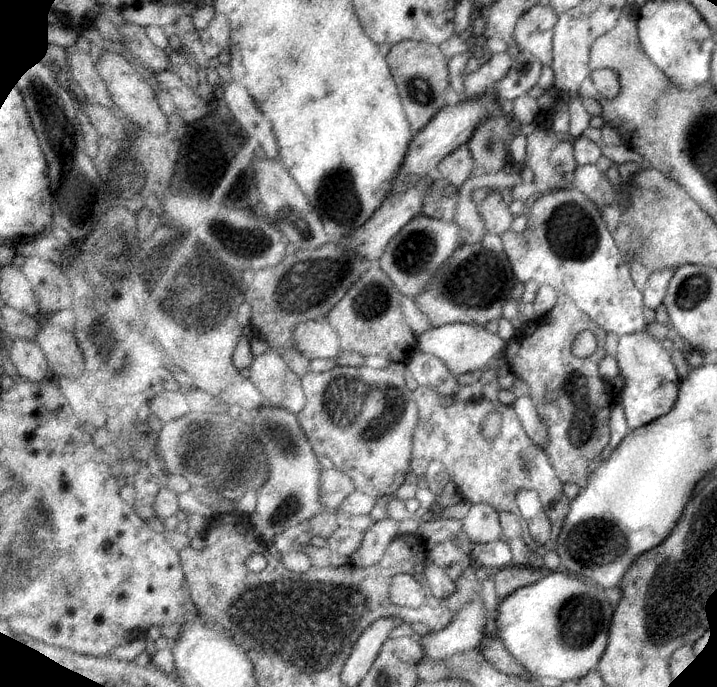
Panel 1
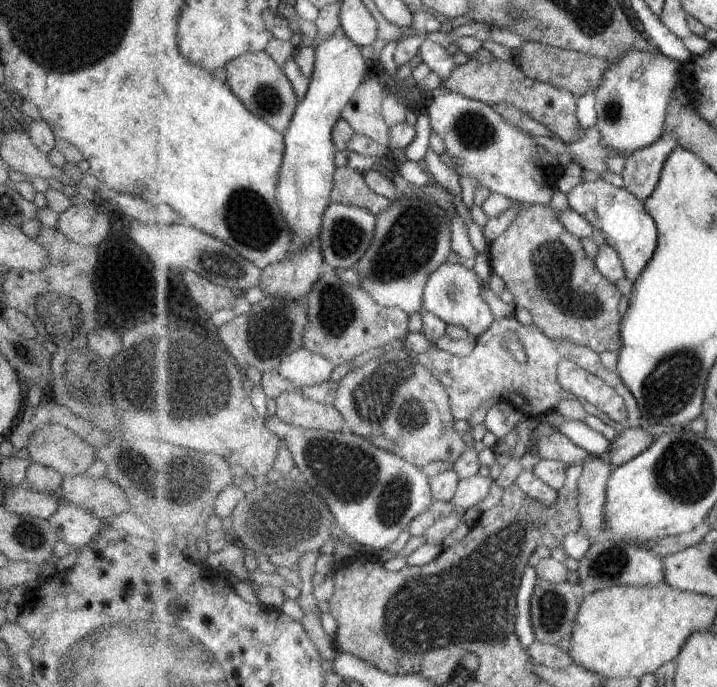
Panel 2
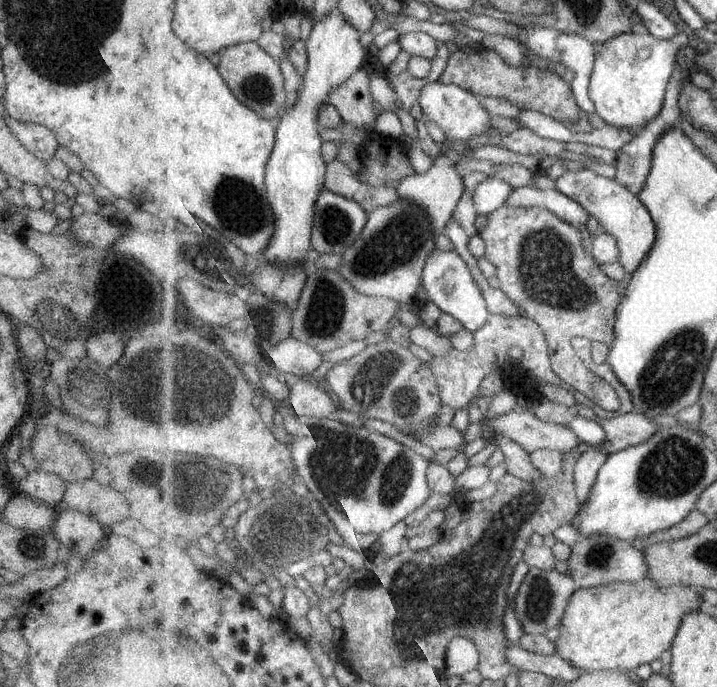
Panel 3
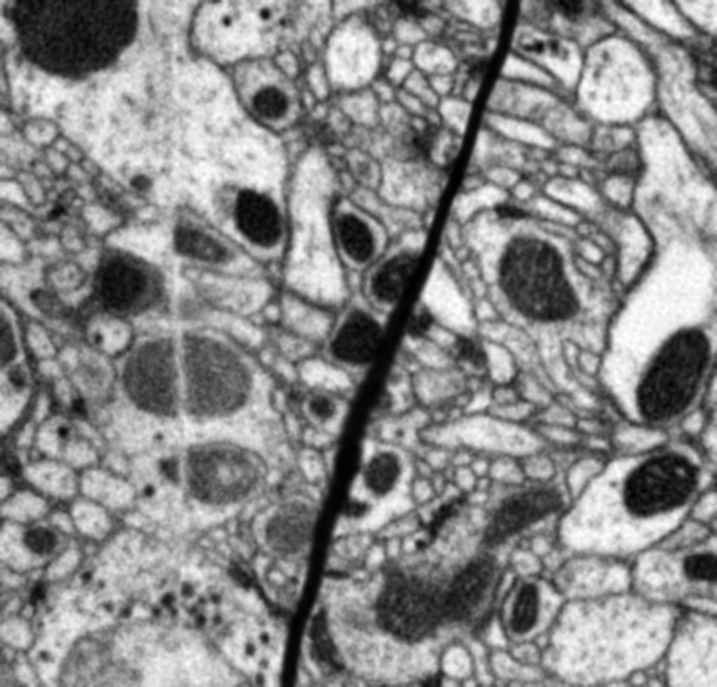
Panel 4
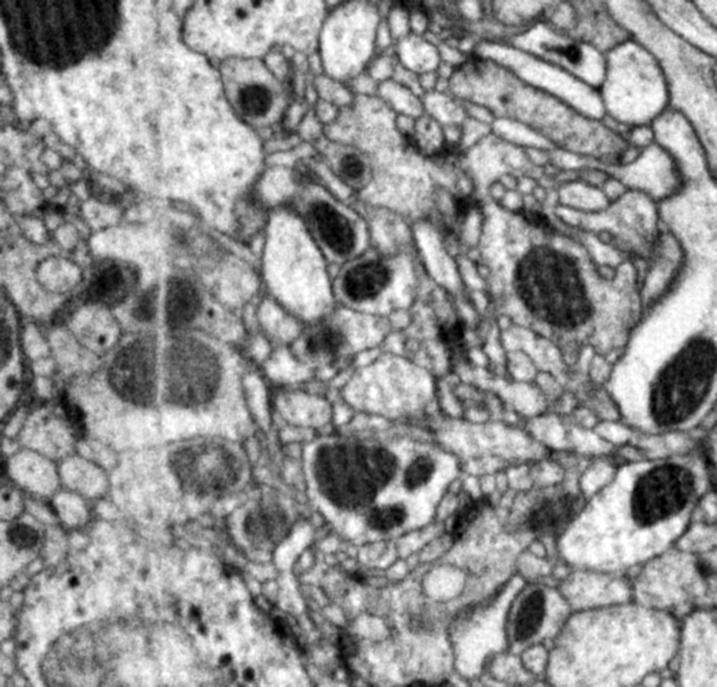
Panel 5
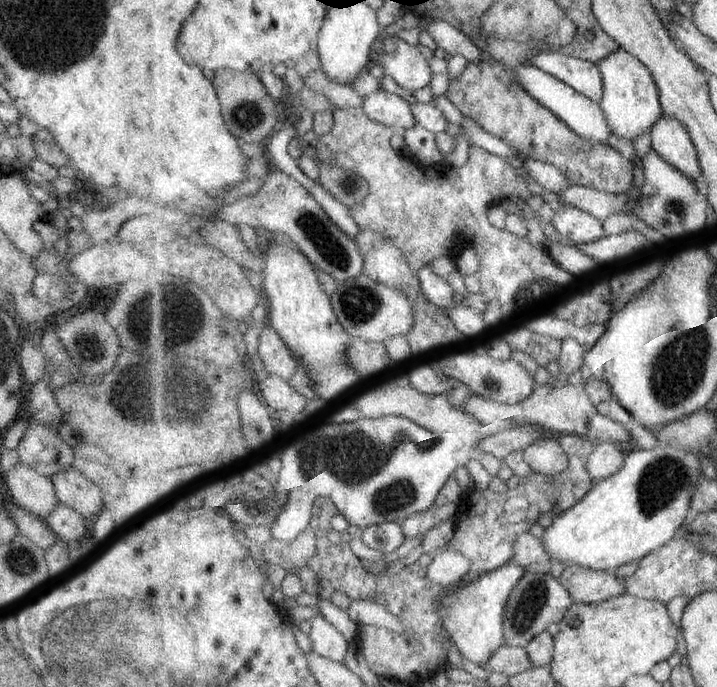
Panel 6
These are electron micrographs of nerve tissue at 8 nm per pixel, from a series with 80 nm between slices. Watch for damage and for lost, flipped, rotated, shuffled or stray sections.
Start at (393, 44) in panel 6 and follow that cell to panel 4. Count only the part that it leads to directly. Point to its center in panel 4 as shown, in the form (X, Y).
(434, 59)

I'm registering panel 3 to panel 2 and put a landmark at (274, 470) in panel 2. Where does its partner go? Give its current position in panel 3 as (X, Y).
(280, 481)

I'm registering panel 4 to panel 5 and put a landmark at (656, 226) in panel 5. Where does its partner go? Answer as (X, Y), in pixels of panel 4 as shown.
(637, 221)

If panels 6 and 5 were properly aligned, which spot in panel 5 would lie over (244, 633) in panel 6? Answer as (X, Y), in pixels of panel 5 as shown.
(239, 649)

